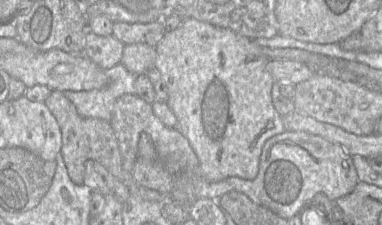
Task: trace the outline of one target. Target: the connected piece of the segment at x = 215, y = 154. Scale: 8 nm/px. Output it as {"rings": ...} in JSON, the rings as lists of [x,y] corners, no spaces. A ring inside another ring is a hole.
{"rings":[[[185,18],[178,28],[166,31],[165,36],[155,49],[156,59],[154,66],[159,70],[167,87],[167,104],[179,122],[179,131],[187,138],[199,159],[203,178],[212,182],[233,176],[247,180],[256,178],[259,172],[260,157],[264,144],[271,137],[281,134],[286,130],[283,124],[283,117],[276,111],[272,103],[271,89],[275,80],[267,69],[269,59],[262,52],[262,47],[254,39],[242,36],[230,29],[214,26],[195,18]]]}

